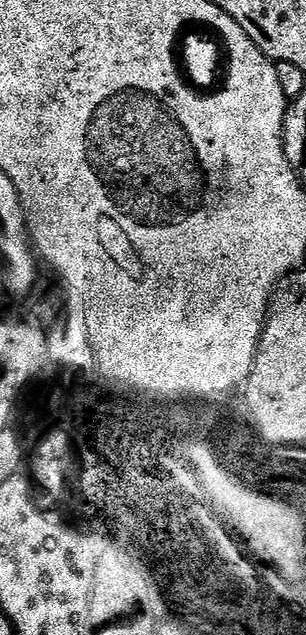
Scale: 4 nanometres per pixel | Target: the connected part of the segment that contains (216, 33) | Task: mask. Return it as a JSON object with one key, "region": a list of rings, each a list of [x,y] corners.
{"region":[[[204,17],[180,21],[176,37],[172,37],[172,69],[176,69],[180,85],[184,85],[196,101],[216,101],[220,93],[228,93],[228,85],[232,85],[232,65],[236,65],[236,57],[232,57],[232,37],[228,37],[220,25],[204,21]]]}

